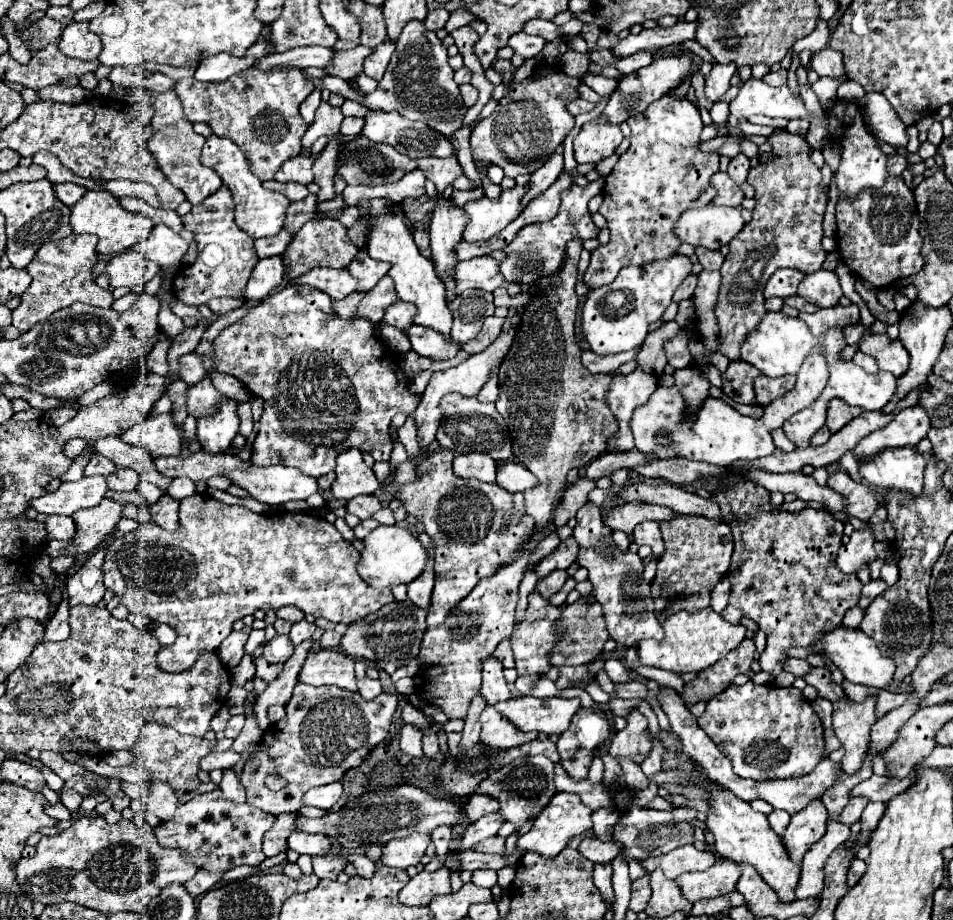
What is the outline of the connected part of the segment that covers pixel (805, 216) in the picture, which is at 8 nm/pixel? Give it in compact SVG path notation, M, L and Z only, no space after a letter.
M774 131L768 137L772 145L772 161L760 161L750 169L748 183L756 189L756 209L752 221L742 233L730 241L730 251L720 269L722 287L716 305L720 323L720 349L732 361L740 359L740 345L746 335L764 317L762 289L776 269L790 267L802 273L822 269L826 251L822 249L822 219L828 197L822 185L820 169L810 161L810 145L806 137L788 131Z

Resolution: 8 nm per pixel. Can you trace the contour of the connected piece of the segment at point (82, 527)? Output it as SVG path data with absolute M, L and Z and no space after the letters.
M104 499L92 509L80 509L78 513L74 513L72 519L76 523L76 535L70 541L66 555L76 557L94 551L102 543L102 539L116 527L122 517L120 513L122 505L112 499Z

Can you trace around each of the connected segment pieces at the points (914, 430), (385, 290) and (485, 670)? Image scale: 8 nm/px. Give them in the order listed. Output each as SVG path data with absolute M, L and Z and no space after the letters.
M920 405L908 407L894 415L894 419L880 431L870 433L866 439L860 441L860 445L852 451L858 459L876 455L882 449L888 447L904 447L904 445L918 445L920 439L926 437L928 429L932 427L926 409Z
M386 275L380 279L380 283L368 291L364 295L364 299L358 303L358 309L356 309L356 317L354 319L368 319L372 323L380 323L382 317L384 317L384 309L394 303L398 297L396 297L396 291L394 291L394 283L392 279Z
M488 657L482 665L482 697L488 705L496 705L498 701L508 701L512 697L508 683L504 679L504 667L494 657Z

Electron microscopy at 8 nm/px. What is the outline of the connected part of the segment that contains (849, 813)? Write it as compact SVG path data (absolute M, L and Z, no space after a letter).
M852 797L850 803L844 807L844 811L840 815L840 821L844 825L852 825L852 823L860 821L860 815L862 815L862 809L866 807L866 803L868 803L866 797Z

